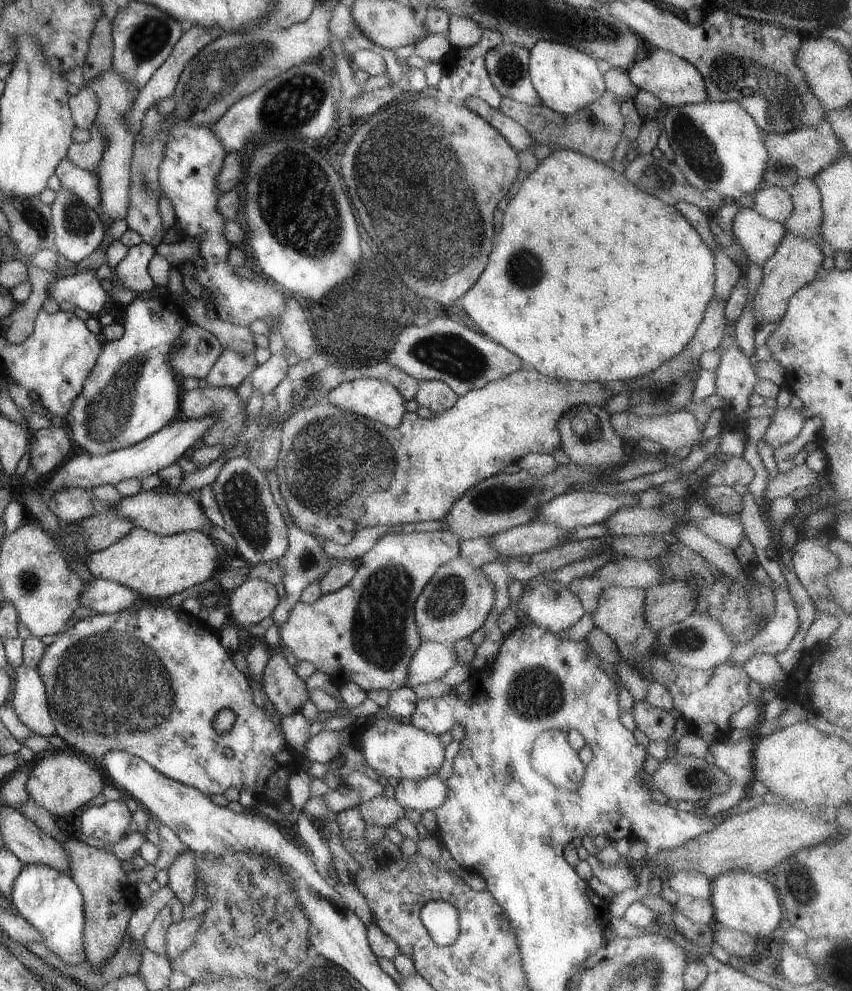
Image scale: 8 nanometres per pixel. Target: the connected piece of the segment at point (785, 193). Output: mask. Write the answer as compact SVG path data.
M765 186L753 192L752 212L777 223L785 223L792 214L789 188Z

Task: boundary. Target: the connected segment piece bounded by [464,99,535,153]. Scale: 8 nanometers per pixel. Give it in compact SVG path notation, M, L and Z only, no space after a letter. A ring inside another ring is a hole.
M468 99L464 102L464 107L495 128L506 139L515 153L523 152L523 150L535 146L527 130L515 120L503 115L500 108L491 109L478 99Z

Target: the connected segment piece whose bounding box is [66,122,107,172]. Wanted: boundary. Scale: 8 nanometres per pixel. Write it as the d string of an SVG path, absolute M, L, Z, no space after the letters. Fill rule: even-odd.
M95 122L87 130L91 136L89 140L82 144L78 144L75 141L69 144L66 158L71 160L75 167L91 172L91 170L95 170L99 165L101 156L103 156L107 147L107 140Z

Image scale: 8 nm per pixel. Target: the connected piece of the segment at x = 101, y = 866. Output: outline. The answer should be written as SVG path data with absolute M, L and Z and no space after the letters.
M30 797L16 808L26 820L35 824L44 834L52 837L65 850L70 861L70 878L77 886L84 901L84 930L82 946L88 966L99 967L115 952L126 932L129 916L133 910L132 884L120 868L120 861L105 849L92 848L71 836L64 836L56 826L54 817L42 805Z

